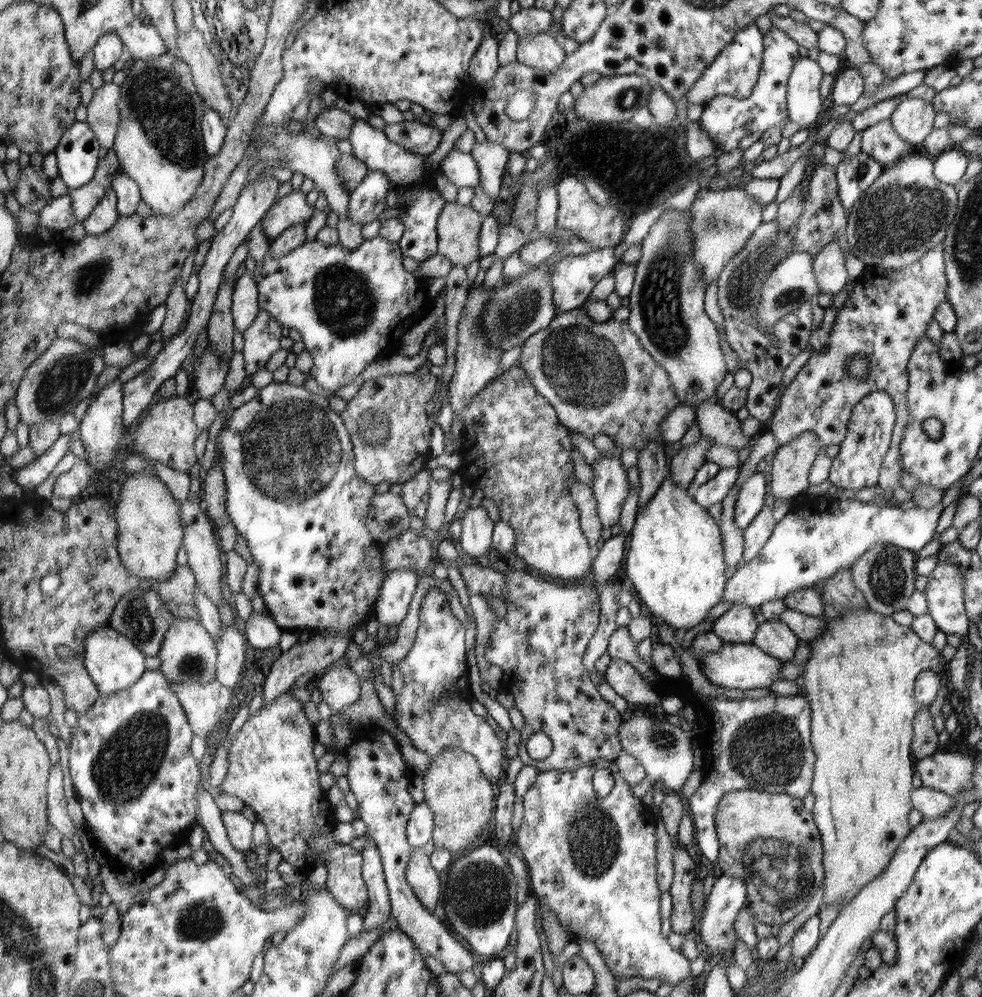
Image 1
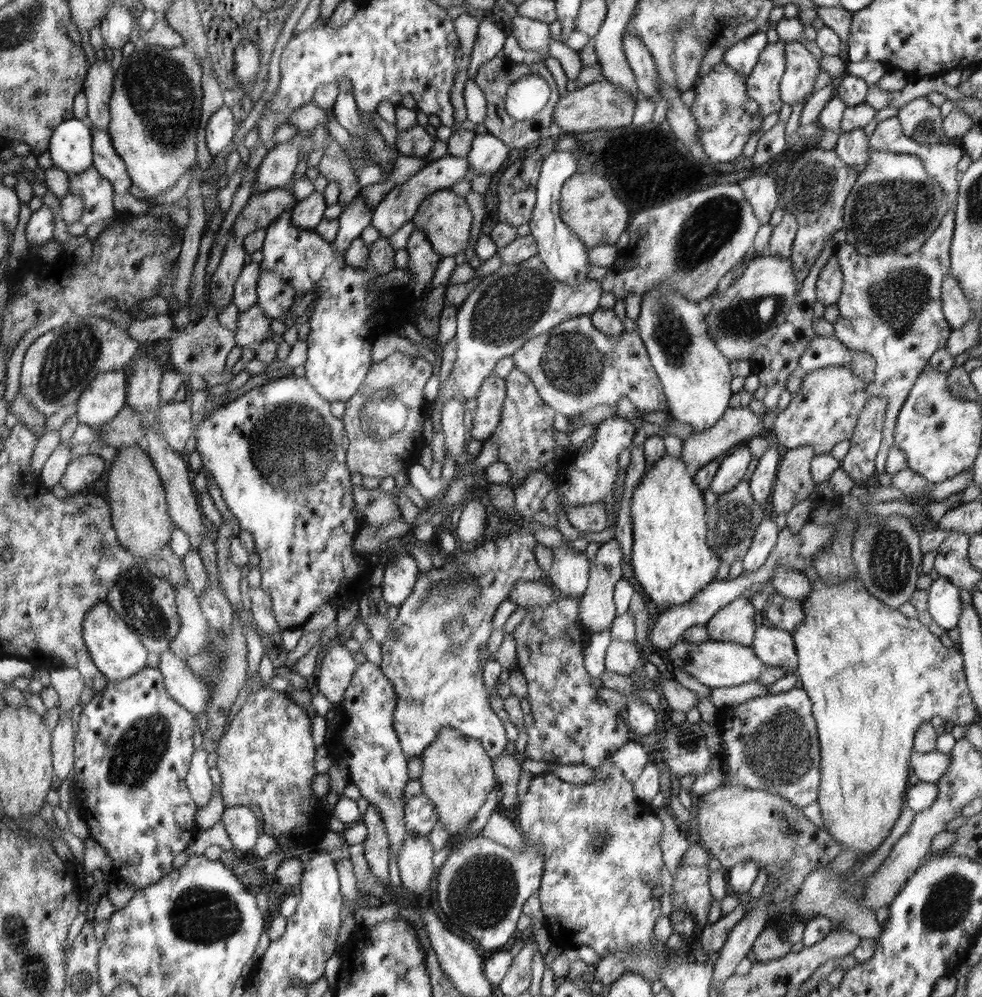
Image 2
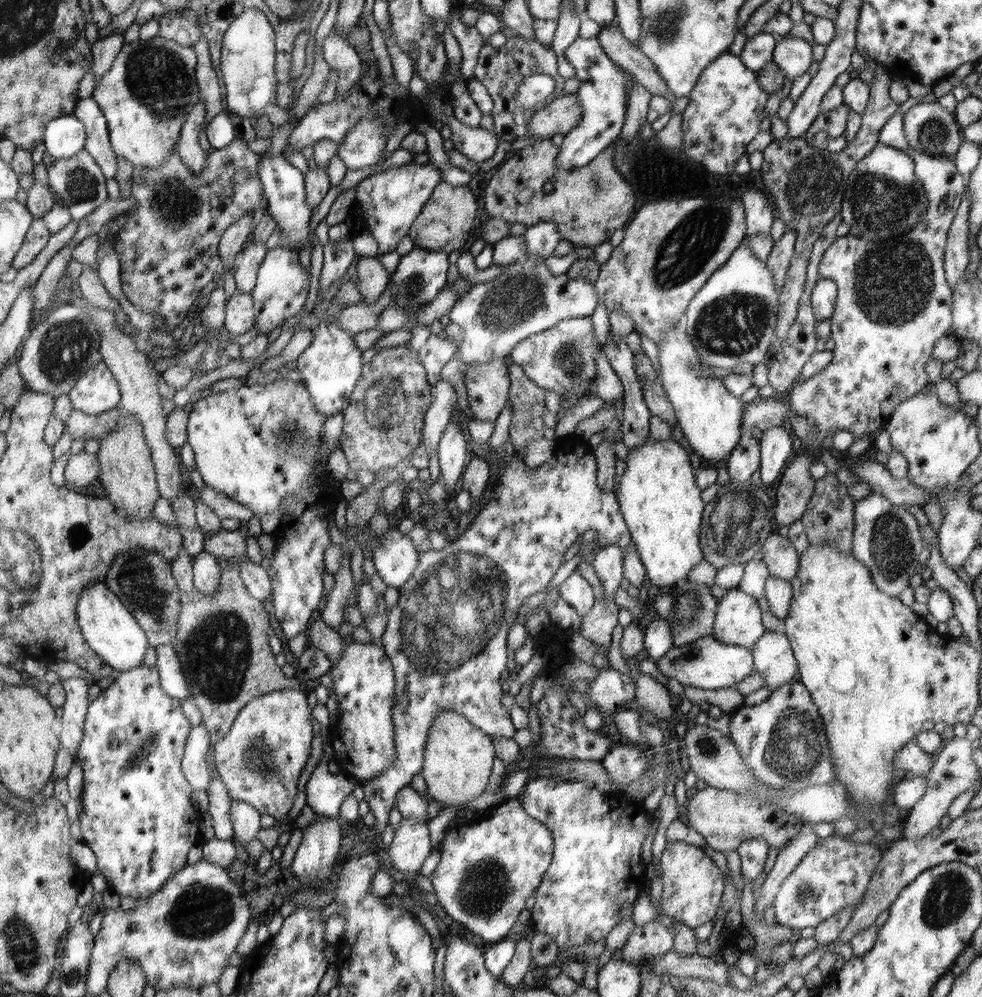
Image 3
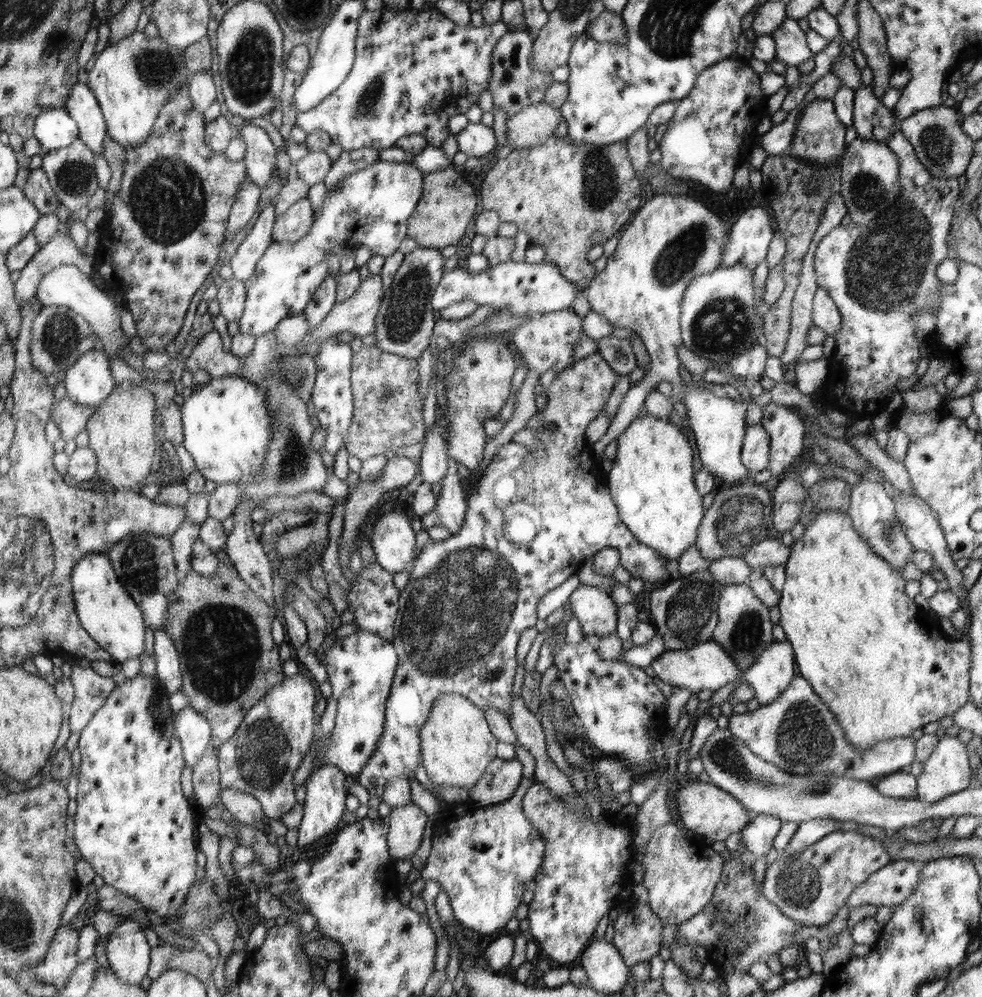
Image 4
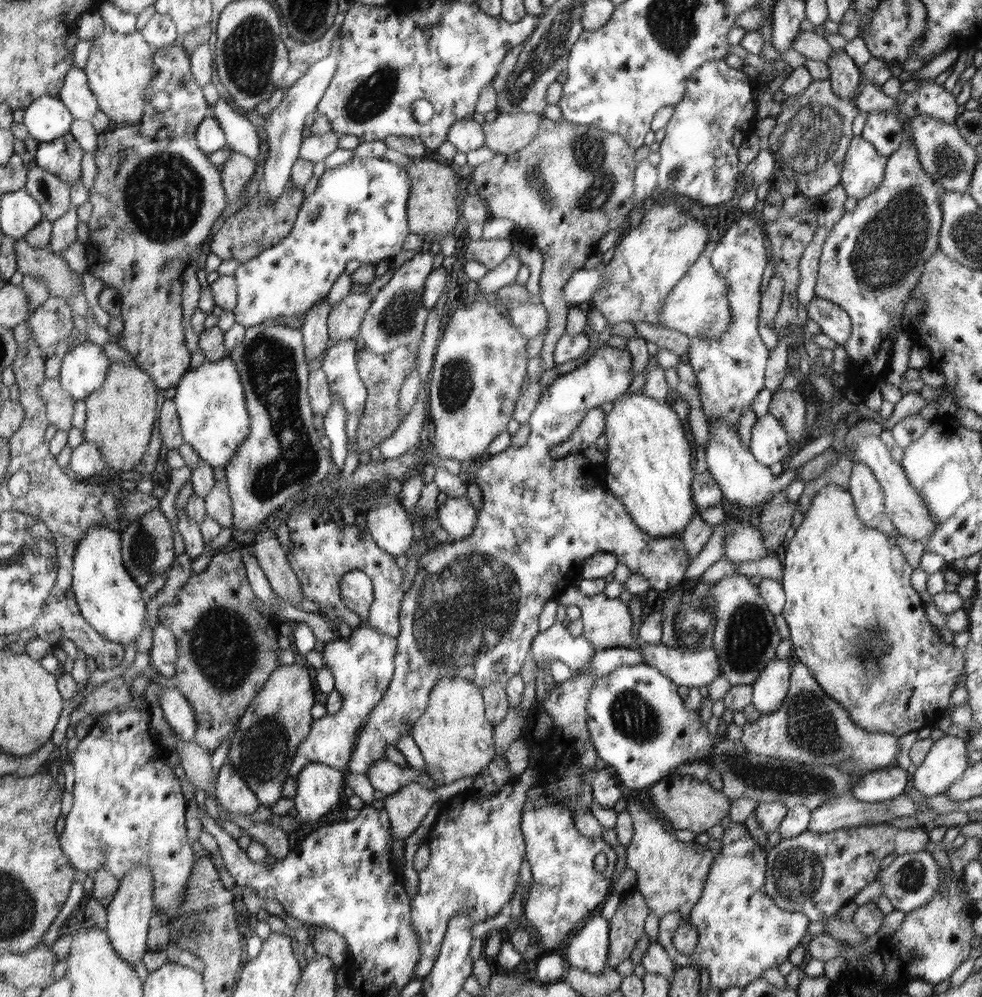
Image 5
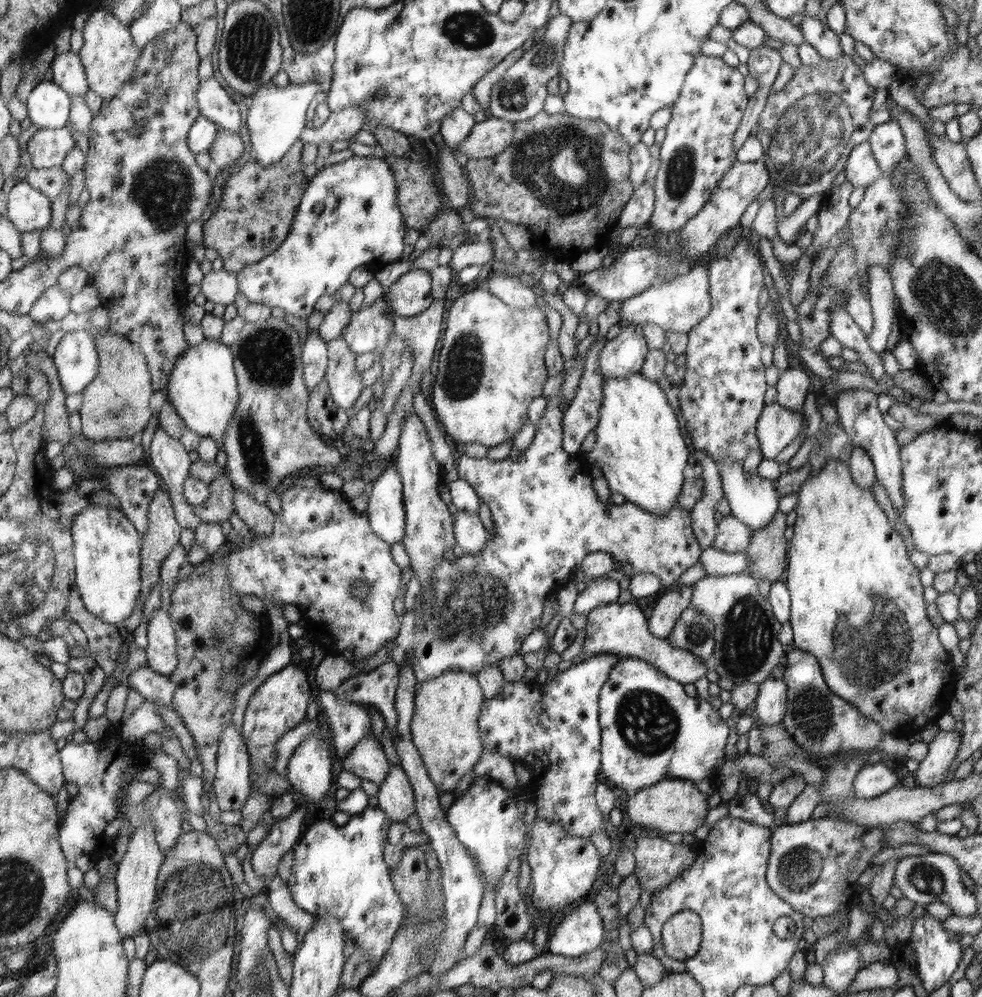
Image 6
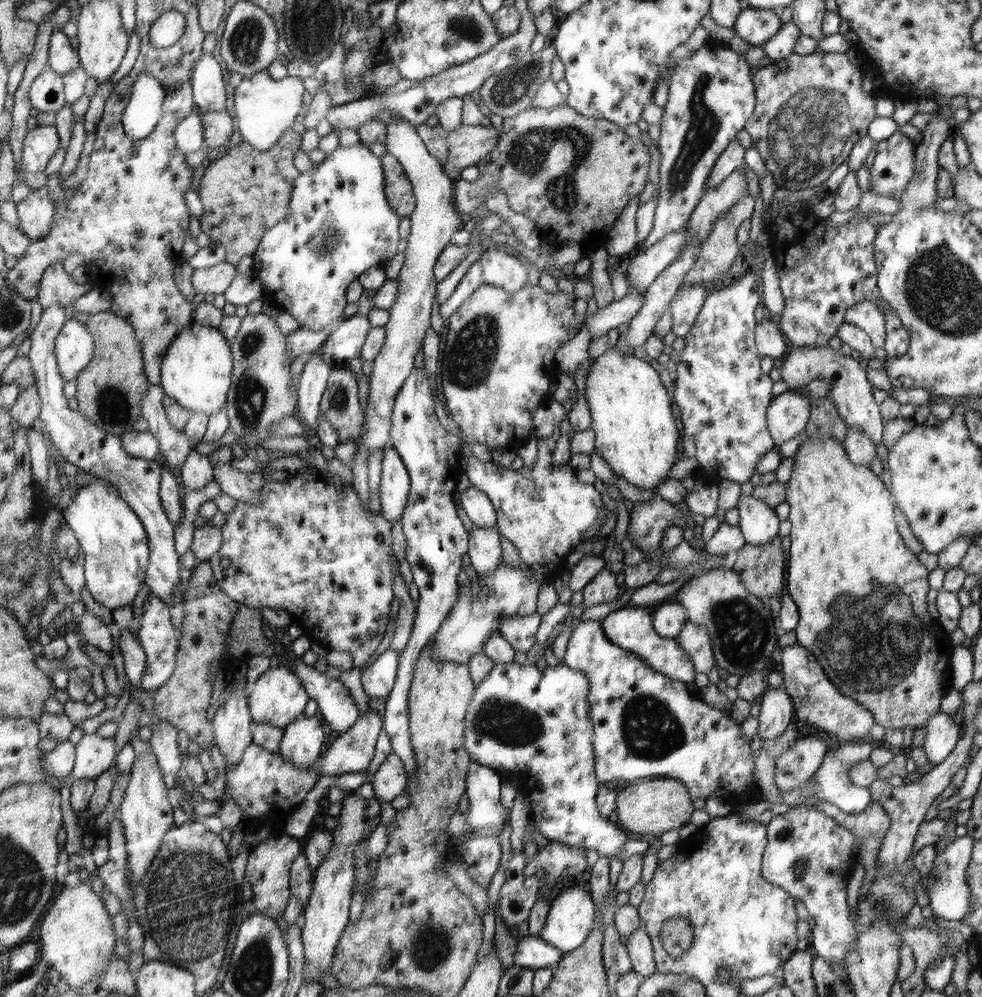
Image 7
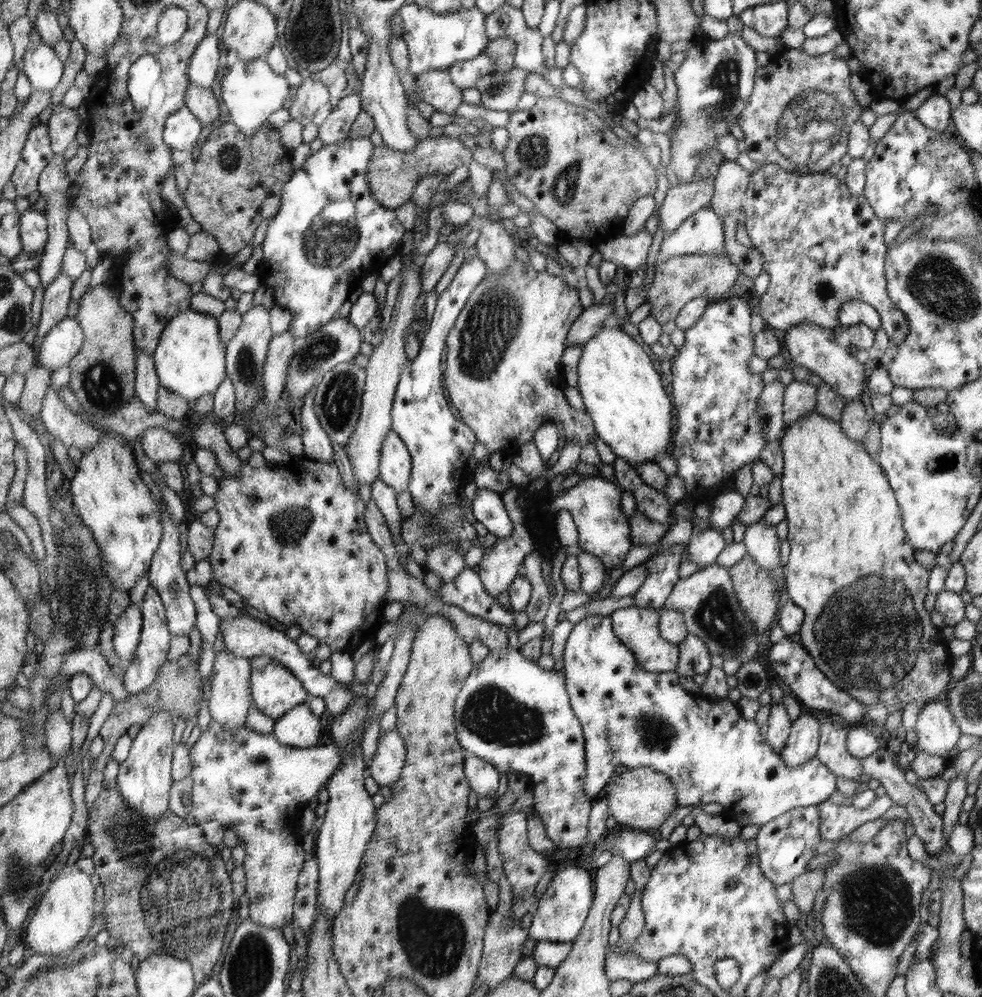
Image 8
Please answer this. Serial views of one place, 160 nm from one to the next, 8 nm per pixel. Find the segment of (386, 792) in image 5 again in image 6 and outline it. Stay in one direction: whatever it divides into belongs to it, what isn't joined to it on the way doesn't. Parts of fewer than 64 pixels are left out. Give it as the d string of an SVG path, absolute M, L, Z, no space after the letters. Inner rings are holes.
M374 734L358 743L344 759L340 759L340 765L340 769L350 770L358 778L372 781L378 787L388 777L388 770L391 767L381 742L376 740Z

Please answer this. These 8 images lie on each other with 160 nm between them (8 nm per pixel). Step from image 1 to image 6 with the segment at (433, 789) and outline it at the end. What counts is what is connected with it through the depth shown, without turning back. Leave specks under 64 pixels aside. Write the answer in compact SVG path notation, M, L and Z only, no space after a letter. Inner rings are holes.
M454 670L431 678L416 689L410 733L432 783L442 794L454 792L460 778L466 776L482 757L484 748L478 719L485 699L484 690L475 675Z

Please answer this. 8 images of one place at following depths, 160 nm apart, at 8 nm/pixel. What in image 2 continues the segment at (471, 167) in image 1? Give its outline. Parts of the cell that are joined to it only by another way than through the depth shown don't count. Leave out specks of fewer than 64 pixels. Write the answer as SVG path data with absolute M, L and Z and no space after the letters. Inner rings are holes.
M444 155L438 160L430 162L424 169L413 175L406 183L396 185L373 209L371 224L378 230L382 238L389 243L388 235L400 230L406 222L412 220L417 213L417 208L422 204L424 196L428 197L436 191L450 189L458 181L464 180L468 174L470 162L468 158L460 158L452 155Z

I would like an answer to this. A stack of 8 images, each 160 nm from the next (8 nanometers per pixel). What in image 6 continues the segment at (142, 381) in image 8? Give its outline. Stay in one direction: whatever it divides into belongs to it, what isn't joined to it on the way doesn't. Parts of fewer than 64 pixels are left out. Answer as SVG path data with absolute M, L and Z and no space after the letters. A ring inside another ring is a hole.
M158 424L148 450L148 458L150 464L154 466L154 472L162 479L178 525L195 531L197 526L203 523L194 514L195 508L188 504L183 493L183 484L189 476L189 468L192 464L188 451L179 439L168 436Z

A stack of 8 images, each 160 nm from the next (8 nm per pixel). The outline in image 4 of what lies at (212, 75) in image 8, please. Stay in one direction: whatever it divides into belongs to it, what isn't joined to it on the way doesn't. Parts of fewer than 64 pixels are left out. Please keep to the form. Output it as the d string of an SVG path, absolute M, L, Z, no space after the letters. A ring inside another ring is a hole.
M252 122L237 128L246 143L246 155L243 158L247 166L248 177L260 188L267 186L271 178L278 174L276 170L276 148L264 129L258 128Z

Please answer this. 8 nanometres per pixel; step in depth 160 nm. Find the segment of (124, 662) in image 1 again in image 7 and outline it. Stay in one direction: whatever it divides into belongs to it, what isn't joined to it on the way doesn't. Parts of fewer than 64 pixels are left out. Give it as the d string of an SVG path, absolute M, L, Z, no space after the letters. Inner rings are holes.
M95 476L94 482L78 488L78 493L63 510L63 520L81 544L86 588L102 606L112 611L124 608L136 598L148 572L148 532L129 503L107 480Z

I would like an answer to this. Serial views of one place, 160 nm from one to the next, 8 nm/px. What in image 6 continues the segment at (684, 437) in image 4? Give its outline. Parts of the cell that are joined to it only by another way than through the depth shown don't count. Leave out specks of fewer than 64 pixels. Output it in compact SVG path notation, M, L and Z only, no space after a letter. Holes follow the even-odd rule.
M641 373L622 379L606 378L602 382L602 391L599 421L594 430L597 441L594 450L583 455L583 459L591 467L600 466L612 493L622 494L626 501L640 506L640 509L654 517L668 513L677 505L685 481L684 468L691 462L691 457L684 436L680 433L680 422L664 391L660 389L658 382L642 377Z

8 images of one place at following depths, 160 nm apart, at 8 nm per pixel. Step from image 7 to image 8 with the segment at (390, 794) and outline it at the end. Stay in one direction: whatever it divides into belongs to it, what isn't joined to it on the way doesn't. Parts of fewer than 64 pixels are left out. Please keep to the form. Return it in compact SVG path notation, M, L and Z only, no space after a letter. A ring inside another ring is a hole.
M398 730L384 732L378 738L378 747L368 773L379 787L390 788L401 778L407 756L408 748Z

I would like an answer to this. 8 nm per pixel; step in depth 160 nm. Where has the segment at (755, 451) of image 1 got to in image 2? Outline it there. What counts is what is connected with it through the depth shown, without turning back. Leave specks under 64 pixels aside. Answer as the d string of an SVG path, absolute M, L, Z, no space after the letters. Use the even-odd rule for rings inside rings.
M746 478L740 481L730 492L721 495L714 508L706 508L707 541L721 562L716 580L723 581L728 579L728 568L730 568L732 562L742 559L747 553L752 544L752 536L757 531L757 524L762 522L764 508L765 506L760 506L754 500Z

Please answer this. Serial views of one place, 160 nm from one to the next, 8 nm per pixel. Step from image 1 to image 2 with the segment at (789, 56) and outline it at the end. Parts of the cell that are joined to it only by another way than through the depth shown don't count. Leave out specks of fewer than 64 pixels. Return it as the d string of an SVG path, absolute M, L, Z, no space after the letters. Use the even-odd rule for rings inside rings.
M781 39L768 43L759 54L757 65L747 78L747 94L758 103L757 112L761 118L780 111L783 104L779 84L786 66L786 45L787 43Z

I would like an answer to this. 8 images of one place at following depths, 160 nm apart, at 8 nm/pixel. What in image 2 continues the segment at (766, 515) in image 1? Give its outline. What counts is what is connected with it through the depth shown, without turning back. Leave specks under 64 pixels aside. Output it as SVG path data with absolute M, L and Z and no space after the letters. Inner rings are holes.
M762 516L762 522L757 524L757 531L752 536L752 544L742 558L746 574L761 568L774 548L778 535L776 522L768 516Z

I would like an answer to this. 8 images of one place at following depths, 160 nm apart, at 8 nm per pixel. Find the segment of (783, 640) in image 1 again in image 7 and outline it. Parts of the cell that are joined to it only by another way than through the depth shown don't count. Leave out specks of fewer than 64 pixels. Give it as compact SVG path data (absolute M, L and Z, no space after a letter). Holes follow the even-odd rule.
M782 686L777 688L768 687L761 696L760 702L760 715L757 718L760 726L758 726L757 734L764 740L778 740L792 723L792 718L794 718L794 707L790 695Z

